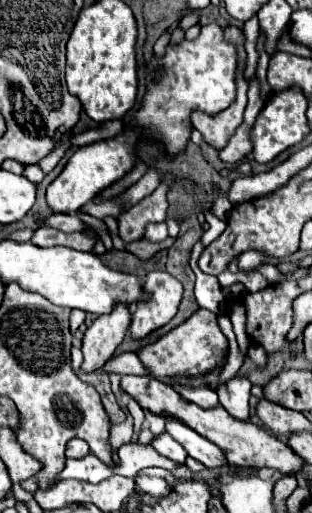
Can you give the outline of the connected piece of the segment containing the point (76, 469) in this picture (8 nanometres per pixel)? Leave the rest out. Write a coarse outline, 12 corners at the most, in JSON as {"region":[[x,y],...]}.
{"region":[[92,453],[68,459],[60,479],[98,483],[112,475]]}

